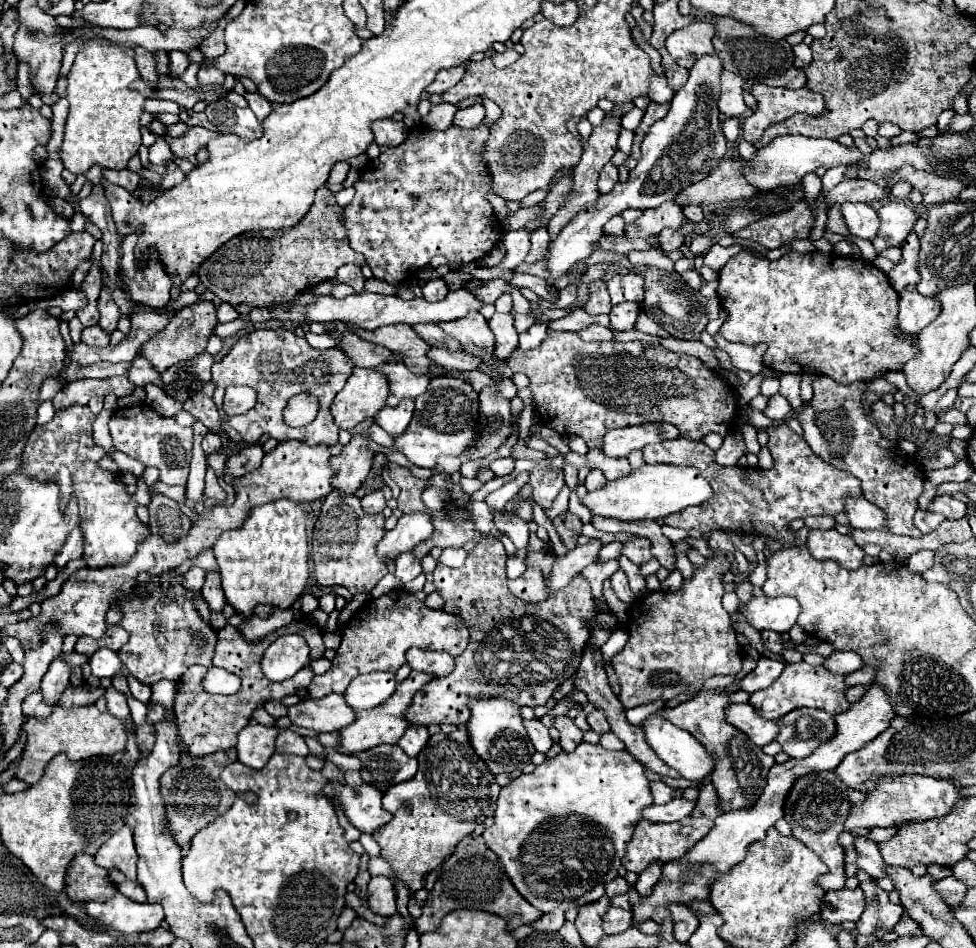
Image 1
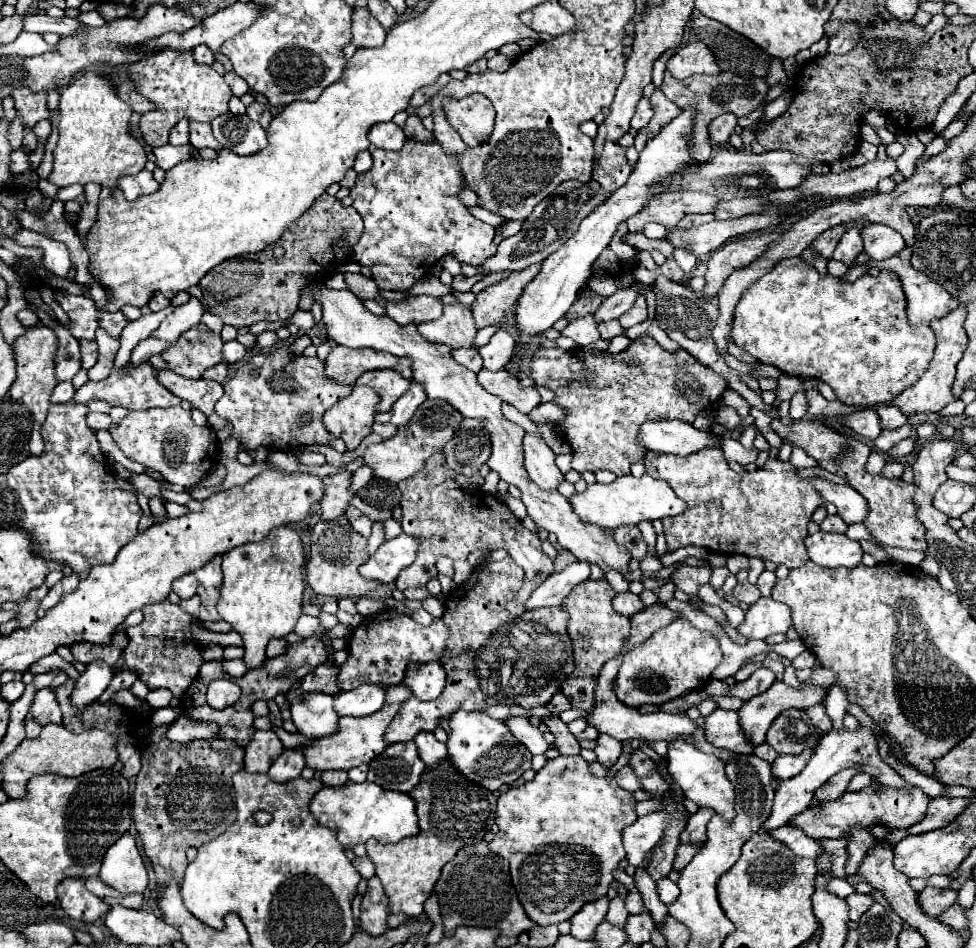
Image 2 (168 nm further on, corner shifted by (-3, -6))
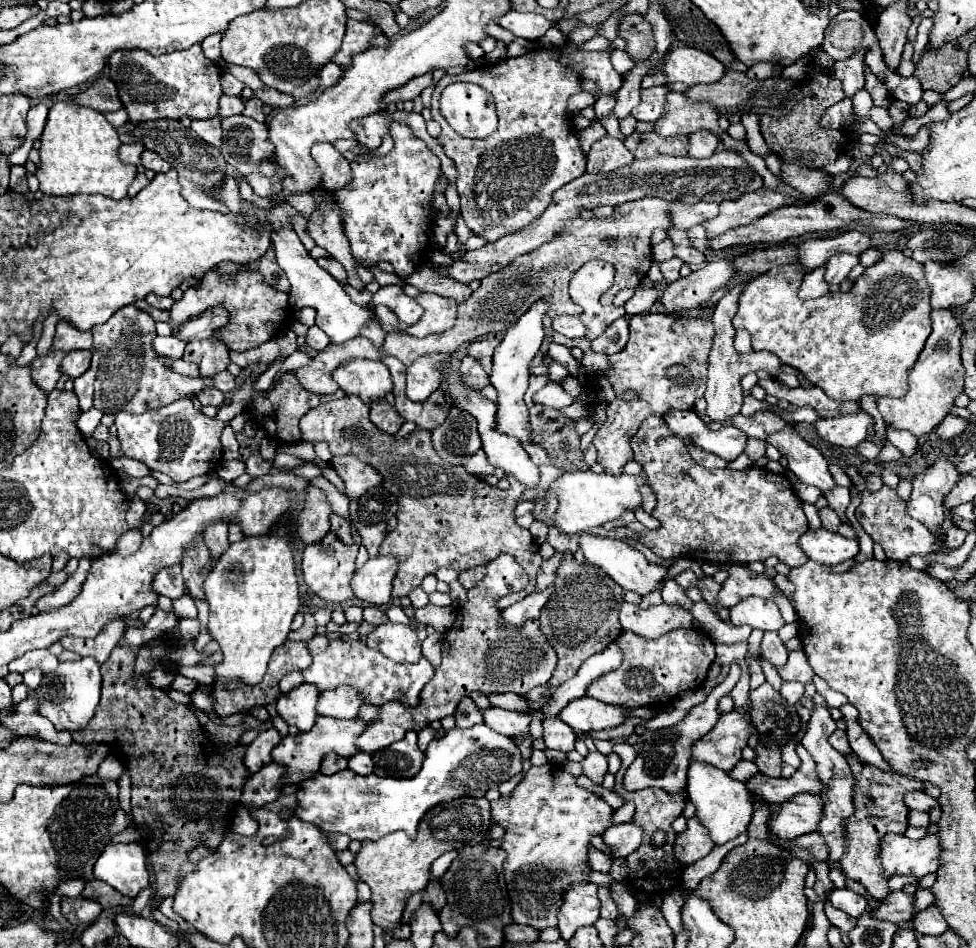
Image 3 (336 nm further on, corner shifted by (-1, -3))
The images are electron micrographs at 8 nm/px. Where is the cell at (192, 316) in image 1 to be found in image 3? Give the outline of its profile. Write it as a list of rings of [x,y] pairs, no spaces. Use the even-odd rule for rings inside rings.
[[[206,338],[206,340],[190,340],[184,350],[184,360],[196,362],[200,366],[202,376],[214,376],[230,364],[228,350],[218,338]]]

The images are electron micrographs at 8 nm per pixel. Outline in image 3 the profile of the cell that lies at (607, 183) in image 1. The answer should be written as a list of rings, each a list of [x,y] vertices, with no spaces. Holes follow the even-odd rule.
[[[604,136],[602,140],[594,142],[588,152],[588,174],[614,172],[622,166],[628,166],[632,160],[634,156],[630,156],[630,150],[622,140]]]

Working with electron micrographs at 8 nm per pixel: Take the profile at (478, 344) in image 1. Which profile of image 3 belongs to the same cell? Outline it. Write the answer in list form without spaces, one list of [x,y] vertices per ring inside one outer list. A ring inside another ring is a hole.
[[[420,294],[416,300],[424,308],[424,316],[422,320],[418,320],[418,324],[406,328],[410,336],[424,338],[430,334],[440,334],[456,324],[456,310],[458,310],[456,300],[438,294]]]

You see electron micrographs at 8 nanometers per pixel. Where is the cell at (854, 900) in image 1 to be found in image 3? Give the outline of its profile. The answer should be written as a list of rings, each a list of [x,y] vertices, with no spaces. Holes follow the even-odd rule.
[[[836,888],[836,890],[830,894],[830,902],[832,902],[834,908],[844,910],[846,914],[850,914],[850,916],[854,916],[854,918],[858,918],[858,916],[860,916],[862,912],[866,912],[866,908],[868,908],[866,898],[860,896],[860,894],[856,894],[856,892],[852,892],[850,888],[842,888],[842,890]]]

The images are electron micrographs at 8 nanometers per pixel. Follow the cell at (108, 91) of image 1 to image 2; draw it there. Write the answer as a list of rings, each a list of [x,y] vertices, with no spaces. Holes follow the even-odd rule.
[[[84,73],[76,77],[68,89],[60,93],[60,121],[58,121],[58,145],[54,149],[54,167],[48,177],[56,187],[68,187],[74,183],[98,183],[100,187],[118,187],[122,175],[136,175],[144,169],[146,153],[140,141],[128,135],[128,123],[132,117],[130,107],[116,95],[114,85],[96,73]]]

